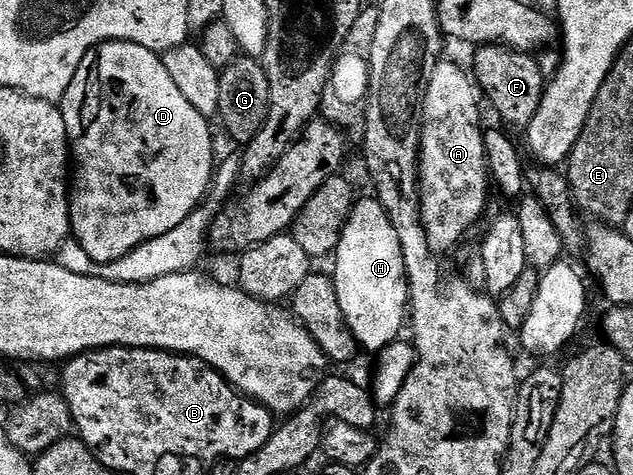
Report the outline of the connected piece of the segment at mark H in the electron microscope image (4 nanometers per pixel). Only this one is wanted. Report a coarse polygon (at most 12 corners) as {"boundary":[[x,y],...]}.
{"boundary":[[360,197],[331,279],[356,343],[379,354],[369,389],[394,406],[415,366],[400,236]]}

